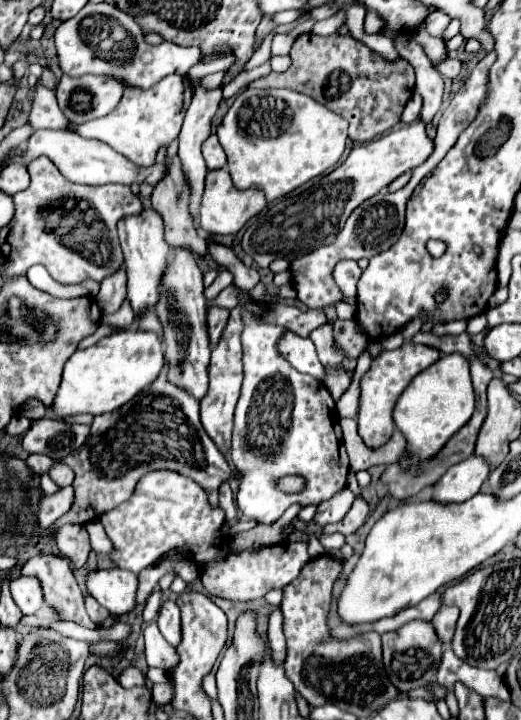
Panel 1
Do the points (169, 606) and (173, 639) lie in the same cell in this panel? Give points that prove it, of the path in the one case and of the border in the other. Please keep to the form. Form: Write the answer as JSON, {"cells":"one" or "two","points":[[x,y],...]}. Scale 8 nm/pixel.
{"cells":"one","points":[[175,615]]}

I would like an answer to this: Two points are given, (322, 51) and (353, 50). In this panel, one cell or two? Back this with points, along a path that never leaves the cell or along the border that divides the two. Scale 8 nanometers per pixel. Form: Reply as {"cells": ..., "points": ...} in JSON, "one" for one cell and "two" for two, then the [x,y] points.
{"cells":"one","points":[[336,41]]}

